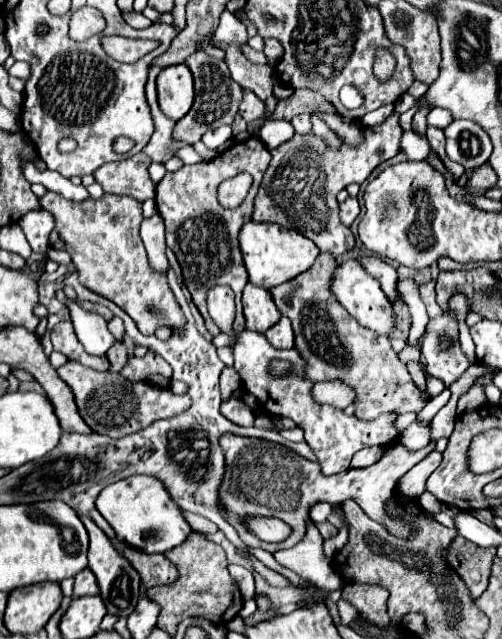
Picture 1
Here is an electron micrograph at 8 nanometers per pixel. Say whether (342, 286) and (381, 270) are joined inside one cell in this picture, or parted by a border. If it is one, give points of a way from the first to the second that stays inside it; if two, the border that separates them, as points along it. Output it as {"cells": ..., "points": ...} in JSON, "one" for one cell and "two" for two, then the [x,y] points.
{"cells":"two","points":[[358,260],[363,264],[365,271],[380,283],[386,298],[393,304]]}

